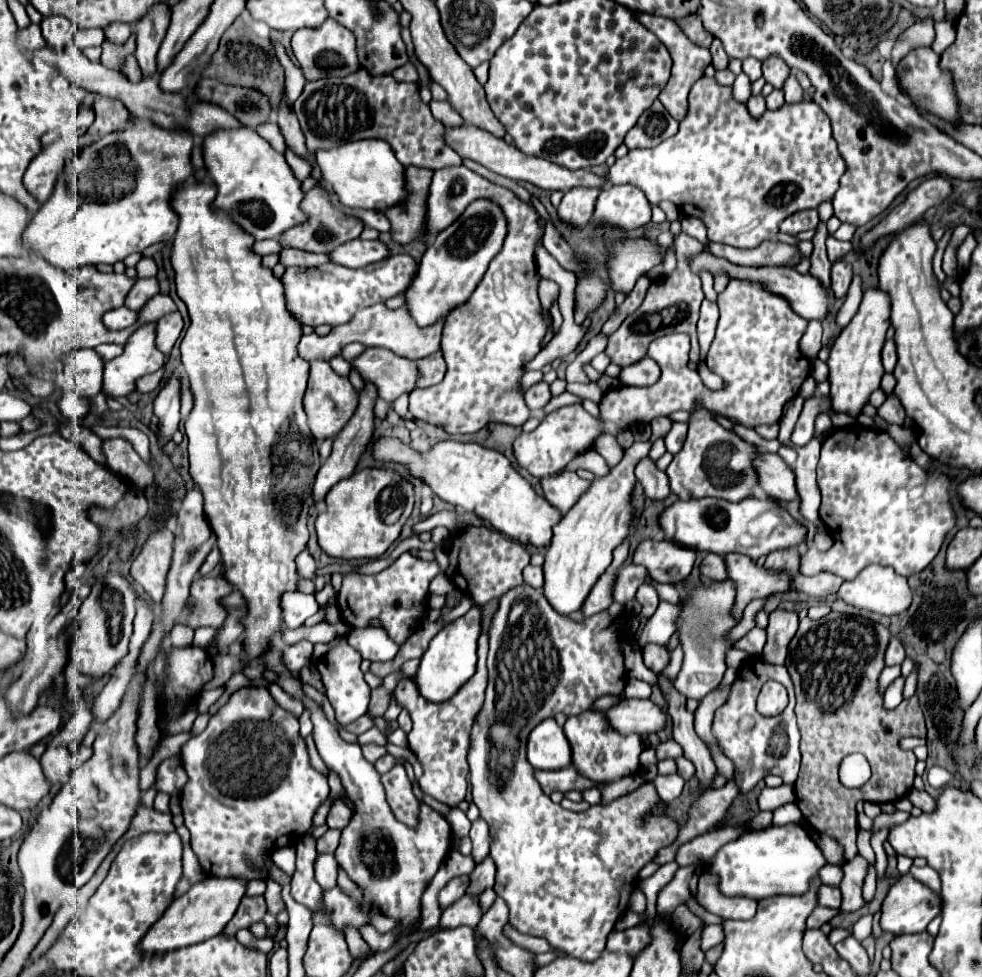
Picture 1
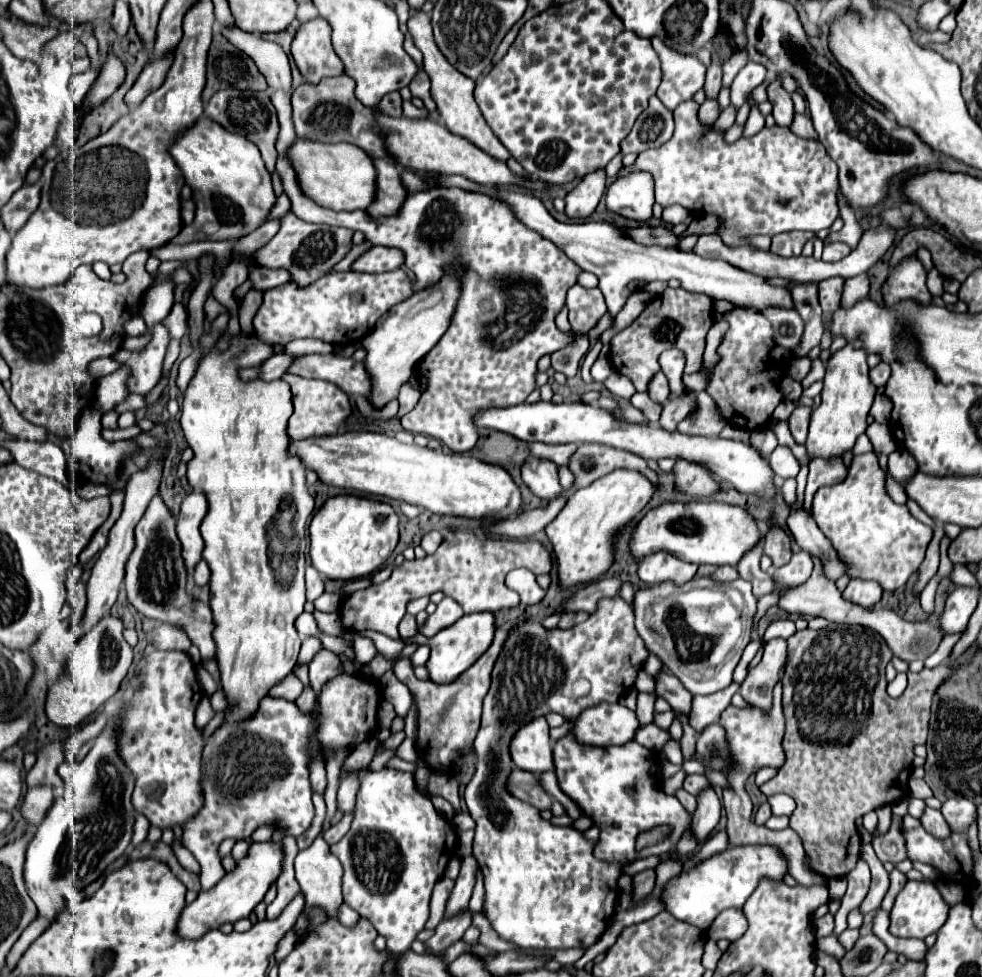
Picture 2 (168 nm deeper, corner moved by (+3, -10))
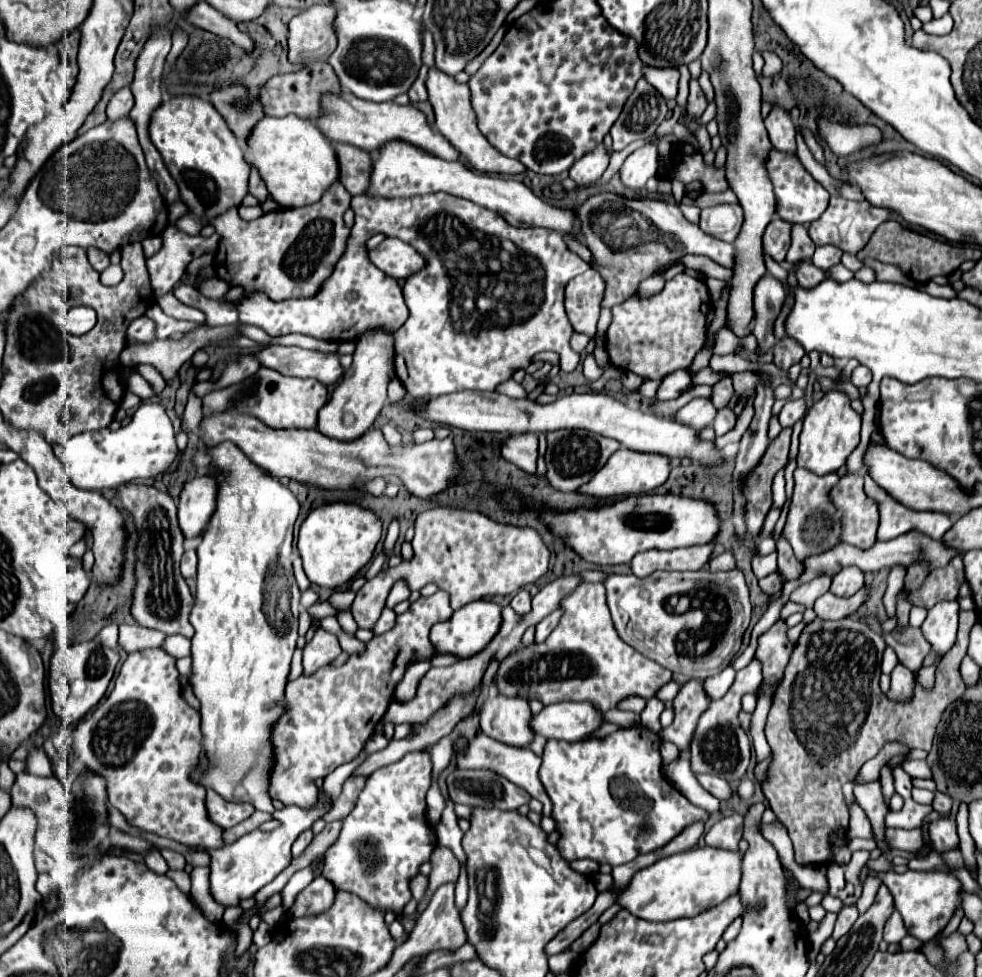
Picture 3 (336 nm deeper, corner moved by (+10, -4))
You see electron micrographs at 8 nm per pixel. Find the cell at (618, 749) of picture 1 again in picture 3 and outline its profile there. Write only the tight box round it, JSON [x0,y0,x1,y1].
[540,726,708,864]

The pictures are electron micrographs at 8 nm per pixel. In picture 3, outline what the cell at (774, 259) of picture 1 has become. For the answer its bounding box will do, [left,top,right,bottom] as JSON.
[578,192,734,306]

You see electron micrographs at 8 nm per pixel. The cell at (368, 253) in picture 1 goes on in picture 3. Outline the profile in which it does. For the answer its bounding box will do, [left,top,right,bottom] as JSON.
[368,238,424,280]

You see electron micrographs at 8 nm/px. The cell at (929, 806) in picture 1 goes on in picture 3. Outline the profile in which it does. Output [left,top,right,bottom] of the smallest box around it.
[928,818,958,852]

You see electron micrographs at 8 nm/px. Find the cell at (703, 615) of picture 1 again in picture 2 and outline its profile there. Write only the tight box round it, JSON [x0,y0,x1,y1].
[633,578,757,696]

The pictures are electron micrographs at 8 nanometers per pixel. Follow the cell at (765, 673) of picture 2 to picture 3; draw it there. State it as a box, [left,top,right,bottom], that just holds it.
[690,658,762,782]

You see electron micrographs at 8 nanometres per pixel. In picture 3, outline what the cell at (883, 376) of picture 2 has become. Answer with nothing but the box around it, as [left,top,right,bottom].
[852,366,872,388]

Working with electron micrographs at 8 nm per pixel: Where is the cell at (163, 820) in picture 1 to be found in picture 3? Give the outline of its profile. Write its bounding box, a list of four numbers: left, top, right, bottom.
[166,870,190,892]

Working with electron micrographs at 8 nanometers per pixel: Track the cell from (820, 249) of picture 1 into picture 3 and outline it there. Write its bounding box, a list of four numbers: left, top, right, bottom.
[772,336,806,370]

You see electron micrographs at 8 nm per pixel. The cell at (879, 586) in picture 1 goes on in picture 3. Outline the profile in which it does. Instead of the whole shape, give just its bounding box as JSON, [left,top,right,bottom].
[830,566,864,598]

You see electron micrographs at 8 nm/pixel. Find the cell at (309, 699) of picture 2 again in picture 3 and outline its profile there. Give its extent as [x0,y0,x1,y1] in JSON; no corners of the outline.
[302,626,342,676]

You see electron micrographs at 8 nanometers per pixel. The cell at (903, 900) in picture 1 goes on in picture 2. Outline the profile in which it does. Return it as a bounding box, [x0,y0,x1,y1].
[891,880,949,938]

